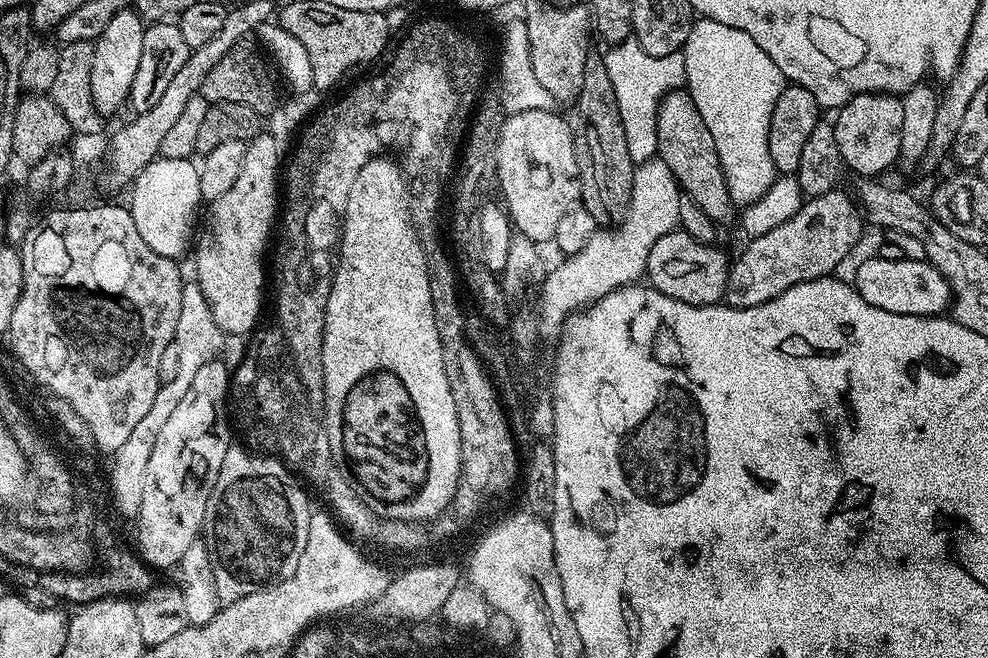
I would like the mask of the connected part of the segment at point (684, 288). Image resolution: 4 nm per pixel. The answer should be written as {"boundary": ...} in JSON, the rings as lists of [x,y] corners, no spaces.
{"boundary":[[[683,230],[666,234],[662,238],[658,238],[658,242],[654,242],[654,246],[650,250],[648,270],[646,273],[647,283],[651,287],[657,288],[662,294],[666,294],[678,302],[686,302],[694,306],[719,304],[723,301],[724,291],[726,290],[730,256],[727,256],[724,252],[719,252],[718,249],[719,247],[711,244],[703,244],[694,238],[690,238],[690,234],[686,234]]]}

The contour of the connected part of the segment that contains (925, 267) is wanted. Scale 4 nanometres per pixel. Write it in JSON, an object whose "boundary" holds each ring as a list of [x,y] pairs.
{"boundary":[[[872,256],[869,260],[862,261],[856,268],[856,293],[866,302],[870,302],[870,306],[878,306],[878,310],[890,310],[890,314],[941,315],[949,307],[952,298],[952,288],[948,285],[948,280],[927,259],[897,259]]]}

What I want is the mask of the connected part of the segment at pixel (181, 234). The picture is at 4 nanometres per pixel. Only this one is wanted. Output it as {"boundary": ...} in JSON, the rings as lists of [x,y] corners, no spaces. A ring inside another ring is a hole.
{"boundary":[[[157,158],[138,173],[130,185],[132,204],[130,211],[138,234],[154,254],[179,261],[184,251],[189,251],[194,240],[192,227],[196,224],[196,211],[202,208],[200,199],[199,167],[191,159]]]}

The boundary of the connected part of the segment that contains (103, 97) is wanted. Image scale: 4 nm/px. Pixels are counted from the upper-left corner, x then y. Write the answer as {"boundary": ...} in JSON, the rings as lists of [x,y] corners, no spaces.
{"boundary":[[[132,7],[116,13],[102,34],[92,44],[94,66],[90,70],[90,90],[94,94],[94,106],[100,115],[108,118],[111,112],[129,103],[128,95],[138,74],[138,61],[142,59],[142,38],[146,24]]]}

